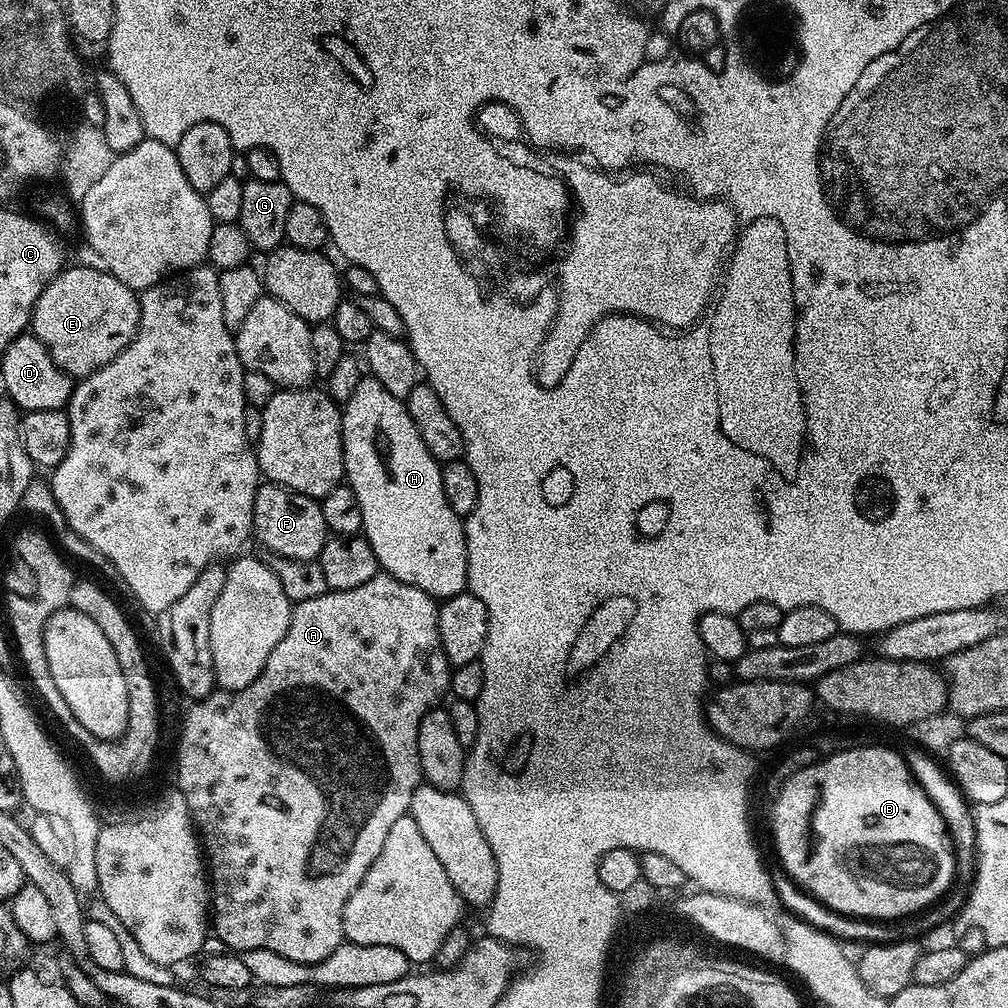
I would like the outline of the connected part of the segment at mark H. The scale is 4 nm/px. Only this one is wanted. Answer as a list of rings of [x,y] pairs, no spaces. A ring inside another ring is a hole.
[[[364,374],[361,375],[353,396],[342,406],[340,425],[342,426],[342,442],[344,443],[344,475],[347,484],[358,497],[358,506],[362,506],[362,522],[364,523],[362,535],[374,550],[374,558],[380,564],[381,569],[387,575],[398,578],[398,582],[418,586],[418,590],[435,596],[440,602],[465,591],[468,587],[468,559],[466,558],[464,520],[458,514],[454,514],[454,510],[450,510],[450,502],[446,502],[446,490],[442,490],[442,474],[440,473],[442,465],[430,454],[430,450],[426,450],[426,442],[422,442],[422,434],[418,434],[418,426],[414,426],[414,422],[410,418],[407,403],[394,394],[390,394],[390,390],[386,390],[386,386],[382,386],[382,382],[375,380],[371,374]]]

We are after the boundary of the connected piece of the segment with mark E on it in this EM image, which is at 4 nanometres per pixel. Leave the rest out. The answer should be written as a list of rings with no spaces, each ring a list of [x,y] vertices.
[[[65,267],[42,290],[32,305],[31,335],[46,346],[50,358],[73,378],[94,374],[106,366],[136,337],[140,325],[140,301],[128,288],[103,267]]]

